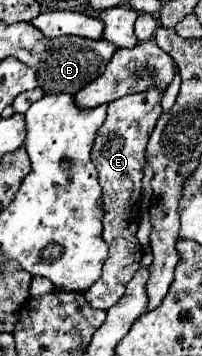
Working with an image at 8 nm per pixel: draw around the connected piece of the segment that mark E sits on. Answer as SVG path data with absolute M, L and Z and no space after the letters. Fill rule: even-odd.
M149 89L137 95L125 95L109 103L107 119L95 135L91 159L99 173L99 185L103 191L103 239L109 245L109 257L103 265L103 275L83 295L95 309L113 307L125 293L125 285L135 275L141 261L141 243L137 239L139 227L139 203L141 203L141 177L143 177L143 153L153 133L153 127L161 115L161 93Z

